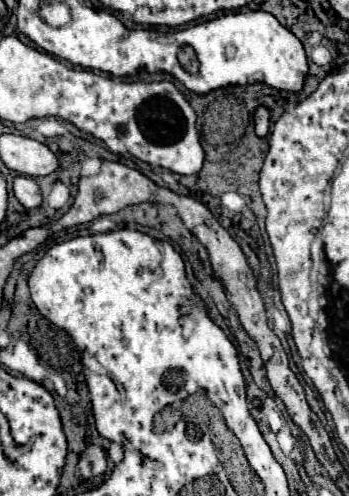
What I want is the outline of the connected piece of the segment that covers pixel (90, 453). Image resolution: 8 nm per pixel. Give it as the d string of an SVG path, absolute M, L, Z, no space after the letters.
M89 445L77 463L77 475L81 479L93 479L97 475L103 475L107 469L107 455L101 445Z

